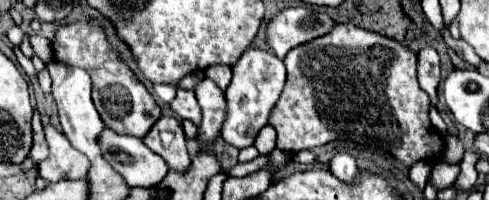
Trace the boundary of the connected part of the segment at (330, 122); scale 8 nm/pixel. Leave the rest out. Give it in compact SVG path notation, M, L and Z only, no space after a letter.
M336 24L326 36L292 48L286 54L284 64L288 70L286 86L270 114L270 124L278 132L278 150L288 154L318 148L334 140L352 140L362 146L380 148L408 168L418 160L442 158L444 138L430 124L430 100L418 86L416 56L396 40L362 30L354 24Z

